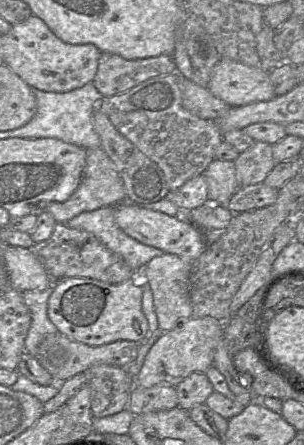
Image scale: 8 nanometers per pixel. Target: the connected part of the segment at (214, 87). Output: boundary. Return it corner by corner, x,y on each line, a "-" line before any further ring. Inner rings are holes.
221,58
214,66
207,89
231,107
275,97
269,71

